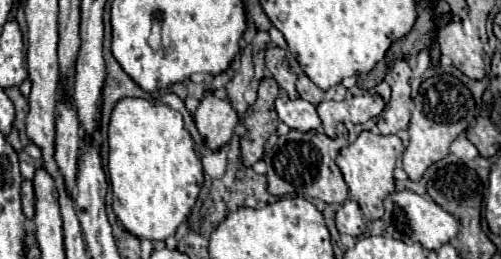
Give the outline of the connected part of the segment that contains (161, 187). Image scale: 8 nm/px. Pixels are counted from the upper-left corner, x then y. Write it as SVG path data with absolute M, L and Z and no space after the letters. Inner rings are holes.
M167 93L159 99L121 99L115 105L109 121L109 179L113 189L113 213L131 235L149 241L165 241L187 221L203 185L203 167L201 157L195 151L193 133L193 117L175 93Z

